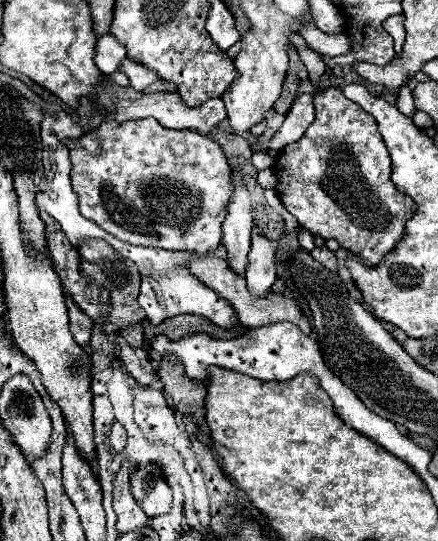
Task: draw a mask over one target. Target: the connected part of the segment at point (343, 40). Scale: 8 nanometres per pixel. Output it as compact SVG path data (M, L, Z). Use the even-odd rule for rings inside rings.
M305 25L301 31L303 39L307 41L307 45L317 51L319 55L327 55L327 57L339 57L345 55L349 51L349 45L353 45L353 41L349 41L349 35L327 35L323 31L319 31L313 25Z

